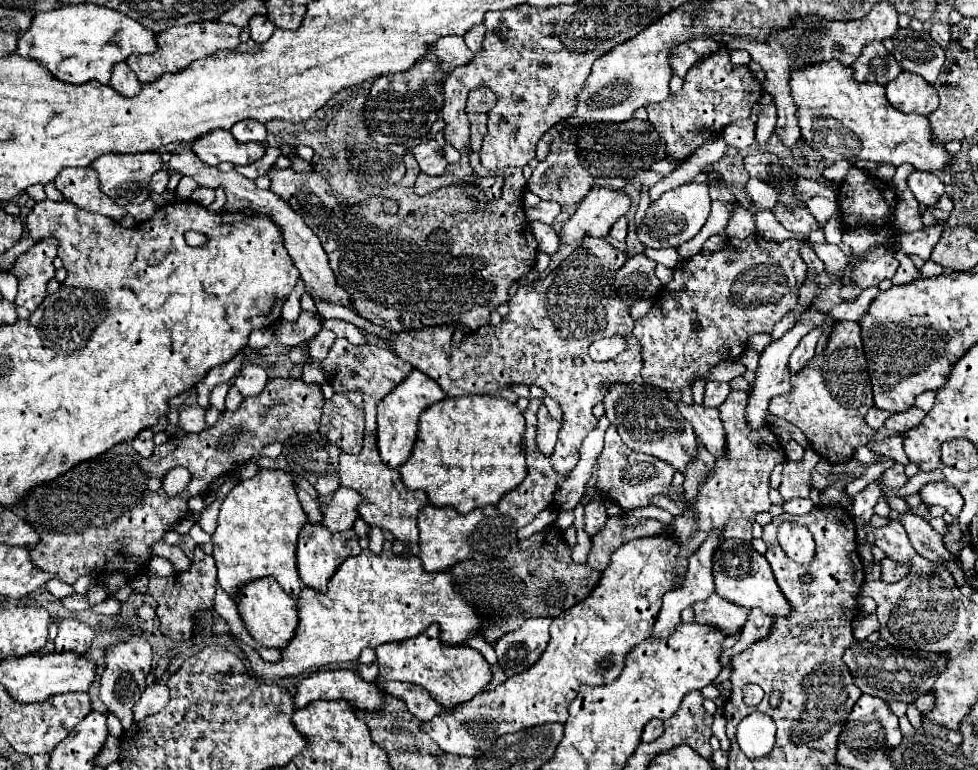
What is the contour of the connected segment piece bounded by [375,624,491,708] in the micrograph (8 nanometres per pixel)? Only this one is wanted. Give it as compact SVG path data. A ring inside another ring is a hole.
M431 624L423 634L413 640L401 640L393 644L379 646L377 664L381 680L401 680L423 686L431 692L431 696L443 706L459 706L471 700L475 694L483 692L483 688L491 682L491 668L483 654L471 646L447 646L439 640L439 624Z

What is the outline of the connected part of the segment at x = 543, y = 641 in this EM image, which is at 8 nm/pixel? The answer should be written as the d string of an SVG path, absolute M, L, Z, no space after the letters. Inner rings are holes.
M527 618L521 628L507 632L495 642L495 652L507 676L533 666L549 642L551 618Z

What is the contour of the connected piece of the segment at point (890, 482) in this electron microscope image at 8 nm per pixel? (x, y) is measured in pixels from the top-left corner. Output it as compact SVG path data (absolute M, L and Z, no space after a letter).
M893 464L891 468L887 468L883 472L883 482L889 488L901 488L903 484L907 484L907 476L905 476L905 466L903 464Z

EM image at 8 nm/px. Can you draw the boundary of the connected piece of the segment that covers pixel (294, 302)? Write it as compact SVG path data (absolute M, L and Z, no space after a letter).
M299 280L299 282L297 282L297 286L293 288L291 296L289 296L289 298L287 298L287 302L283 304L283 312L281 312L283 320L287 320L287 322L295 322L295 320L299 318L299 312L301 312L299 300L301 300L301 294L303 294L303 292L305 292L305 290L303 290L303 282Z

